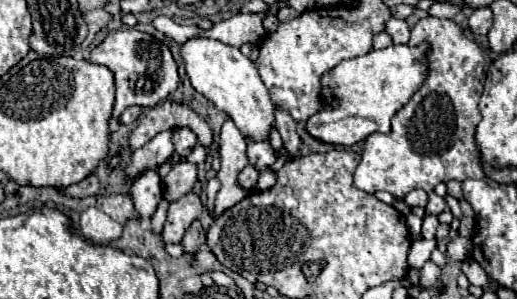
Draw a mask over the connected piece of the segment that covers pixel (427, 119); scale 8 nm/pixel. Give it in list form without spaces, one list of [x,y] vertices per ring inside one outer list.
[[[427,17],[421,19],[413,29],[411,29],[411,39],[409,45],[419,45],[427,41],[431,45],[431,55],[429,55],[429,77],[421,85],[421,89],[411,97],[411,101],[395,113],[391,133],[373,133],[367,137],[363,153],[361,153],[361,163],[357,171],[353,173],[355,177],[355,187],[367,193],[375,191],[387,191],[393,197],[405,197],[413,189],[423,189],[423,191],[433,191],[435,185],[447,183],[451,179],[463,181],[463,179],[487,179],[493,187],[499,185],[497,181],[489,179],[483,173],[483,167],[477,157],[477,147],[475,147],[475,127],[479,123],[479,97],[483,93],[483,79],[485,79],[485,61],[483,61],[483,51],[463,35],[463,29],[451,21],[451,19],[437,19],[437,17]]]

